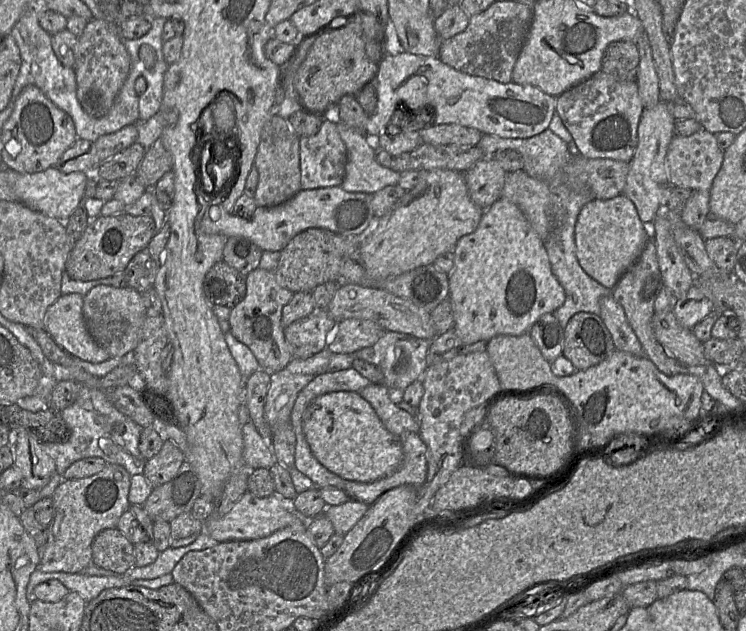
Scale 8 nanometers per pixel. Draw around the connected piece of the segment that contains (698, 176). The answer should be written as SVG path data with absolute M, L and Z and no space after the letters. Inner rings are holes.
M701 128L689 136L676 134L667 150L666 166L671 186L687 188L692 191L710 191L714 178L723 162L724 152L719 148L716 136Z

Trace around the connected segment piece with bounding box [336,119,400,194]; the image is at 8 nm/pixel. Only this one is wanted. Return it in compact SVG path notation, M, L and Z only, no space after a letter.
M338 119L336 124L347 149L345 177L340 186L348 192L373 194L386 186L397 185L400 173L377 162L372 139Z

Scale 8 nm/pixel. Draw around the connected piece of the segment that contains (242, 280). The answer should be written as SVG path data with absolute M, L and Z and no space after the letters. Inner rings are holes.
M221 260L206 273L203 291L210 304L233 308L246 295L246 276Z

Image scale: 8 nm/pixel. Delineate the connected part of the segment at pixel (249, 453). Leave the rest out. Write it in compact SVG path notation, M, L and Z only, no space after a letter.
M252 422L242 425L243 460L250 470L270 469L276 462L272 444L268 444L258 433Z

